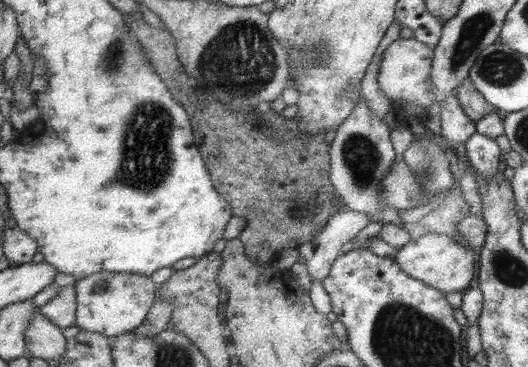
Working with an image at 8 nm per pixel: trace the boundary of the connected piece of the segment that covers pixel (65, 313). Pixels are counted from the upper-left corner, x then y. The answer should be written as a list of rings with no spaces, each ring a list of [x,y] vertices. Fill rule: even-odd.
[[[76,286],[60,288],[57,295],[41,307],[41,311],[55,324],[61,326],[61,329],[76,325],[78,314]]]

